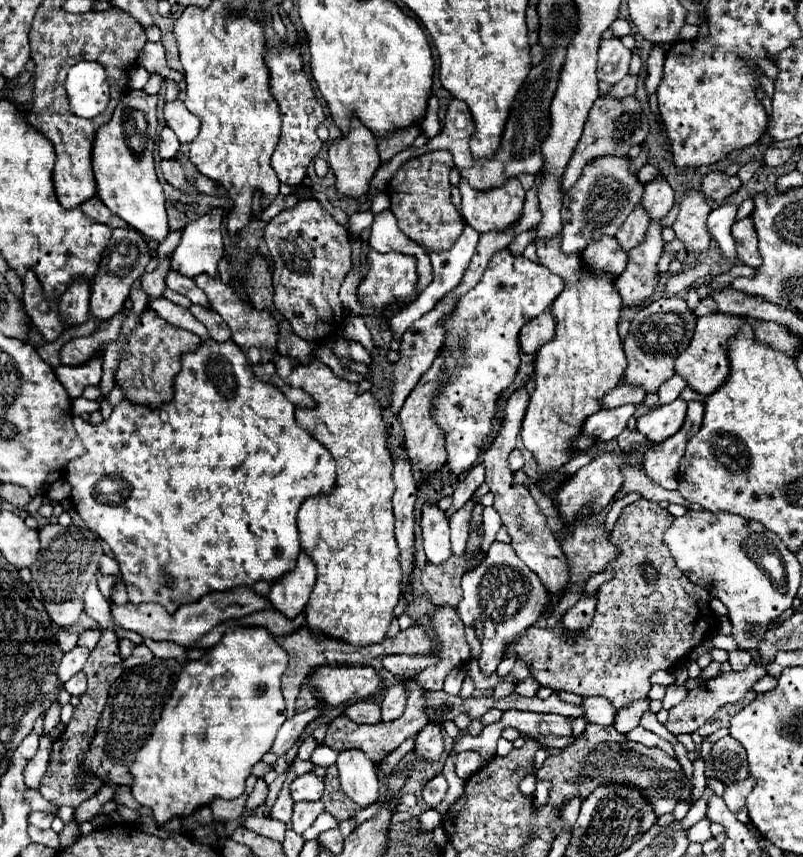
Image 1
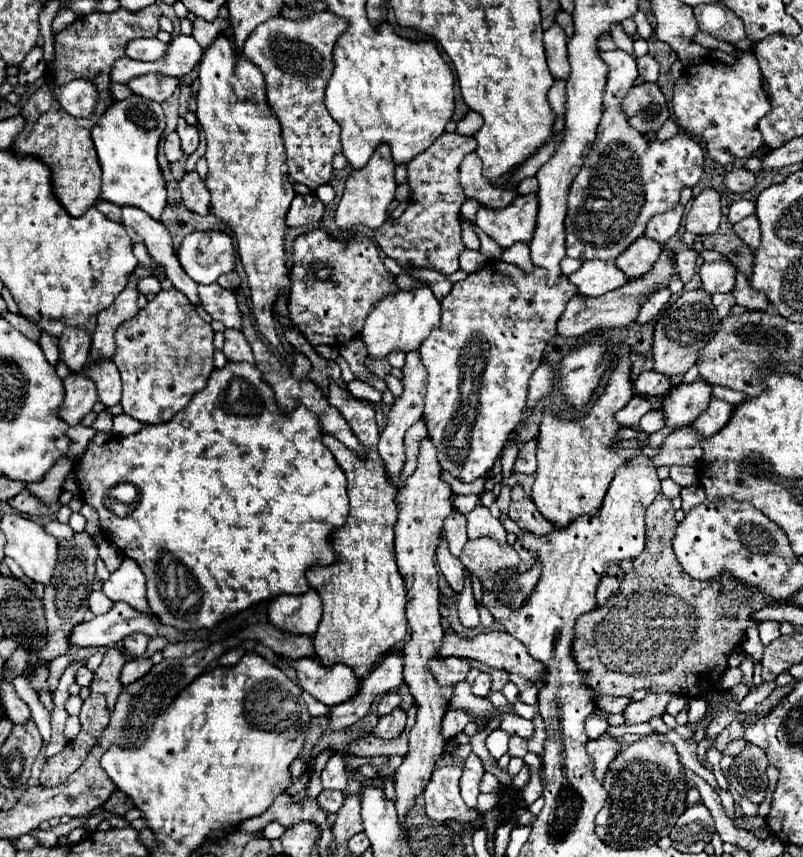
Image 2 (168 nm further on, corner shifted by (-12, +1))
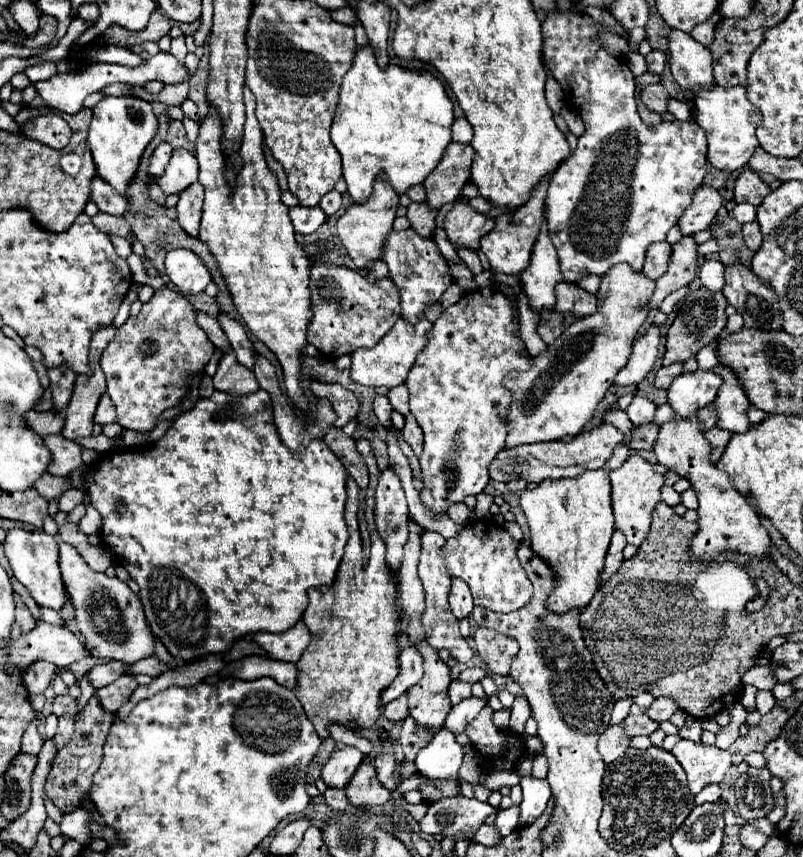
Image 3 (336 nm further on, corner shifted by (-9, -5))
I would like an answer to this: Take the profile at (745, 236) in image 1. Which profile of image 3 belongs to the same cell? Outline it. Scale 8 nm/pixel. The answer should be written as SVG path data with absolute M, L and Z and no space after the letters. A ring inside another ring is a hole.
M757 222L745 224L745 226L743 226L743 236L745 236L745 244L747 244L749 250L755 252L755 250L761 246L763 236L761 236L761 232L759 232L759 224L757 224Z

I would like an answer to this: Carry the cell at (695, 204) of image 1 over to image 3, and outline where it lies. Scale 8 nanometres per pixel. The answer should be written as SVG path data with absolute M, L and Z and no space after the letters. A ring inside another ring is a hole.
M699 186L693 196L693 202L689 204L689 208L685 210L685 214L679 220L679 230L685 236L691 236L699 230L709 228L709 224L713 222L719 208L721 208L719 190L715 190L711 186Z

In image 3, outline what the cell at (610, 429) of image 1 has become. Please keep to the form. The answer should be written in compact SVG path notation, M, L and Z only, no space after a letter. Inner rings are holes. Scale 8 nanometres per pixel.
M635 396L633 402L629 404L629 408L627 408L625 412L627 412L629 420L631 420L635 426L639 426L639 424L651 422L651 420L655 418L655 410L657 410L657 406L655 406L649 398L645 398L645 396Z

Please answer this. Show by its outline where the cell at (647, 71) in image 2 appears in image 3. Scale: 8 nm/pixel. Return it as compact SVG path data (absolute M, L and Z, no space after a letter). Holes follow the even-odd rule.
M653 50L651 54L645 56L645 60L647 60L647 66L649 66L649 72L661 74L663 68L665 68L665 62L667 62L667 54L661 52L661 50Z

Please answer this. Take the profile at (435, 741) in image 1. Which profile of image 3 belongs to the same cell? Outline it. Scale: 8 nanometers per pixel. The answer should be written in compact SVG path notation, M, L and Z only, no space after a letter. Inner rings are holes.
M465 698L463 702L459 702L457 706L451 708L451 712L447 714L445 720L445 728L451 730L453 734L461 734L465 730L465 726L479 714L479 710L487 704L487 698Z

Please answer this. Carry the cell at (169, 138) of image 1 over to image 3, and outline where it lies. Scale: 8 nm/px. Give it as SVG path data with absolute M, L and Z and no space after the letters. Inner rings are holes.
M161 142L161 144L155 148L155 152L151 154L151 158L149 158L149 168L147 168L147 170L149 170L149 174L151 174L151 176L155 176L155 178L159 178L159 176L163 174L165 166L167 166L167 162L169 162L171 154L173 154L171 144Z

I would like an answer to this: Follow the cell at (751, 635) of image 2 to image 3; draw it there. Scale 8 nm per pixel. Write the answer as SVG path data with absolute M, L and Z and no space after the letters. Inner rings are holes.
M743 686L743 694L739 698L739 702L743 704L743 708L747 708L747 710L755 708L755 692L757 690L753 686Z

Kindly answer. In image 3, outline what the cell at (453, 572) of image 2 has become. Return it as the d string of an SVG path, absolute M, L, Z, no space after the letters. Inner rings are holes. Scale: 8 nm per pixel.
M453 580L451 594L449 594L449 604L451 604L451 612L457 620L463 620L471 614L473 598L471 598L471 592L469 592L469 588L463 580Z

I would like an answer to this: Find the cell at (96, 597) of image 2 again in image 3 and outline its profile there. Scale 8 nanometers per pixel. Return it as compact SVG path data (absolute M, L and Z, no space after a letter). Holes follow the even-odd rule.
M51 516L45 518L44 532L52 534L59 546L59 562L61 562L61 574L65 590L75 606L75 622L79 628L79 634L85 638L87 650L91 650L91 656L97 658L109 658L109 660L121 660L125 664L133 664L137 660L149 658L155 654L155 640L153 634L145 622L143 606L139 604L137 594L121 582L119 578L109 578L105 572L95 572L87 566L87 562L81 558L77 548L63 542L59 538L58 526Z

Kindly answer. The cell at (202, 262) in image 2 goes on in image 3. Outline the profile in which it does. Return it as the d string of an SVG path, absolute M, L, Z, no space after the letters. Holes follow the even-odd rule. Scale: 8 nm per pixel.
M171 250L165 258L165 272L181 294L199 294L211 282L211 274L191 250Z

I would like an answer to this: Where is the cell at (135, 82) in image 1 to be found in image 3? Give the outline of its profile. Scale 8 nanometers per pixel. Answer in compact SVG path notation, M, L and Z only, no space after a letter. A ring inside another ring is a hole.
M155 54L135 68L119 66L119 82L133 86L143 86L151 80L159 80L163 84L177 84L183 78L185 78L185 66L181 66L171 54Z

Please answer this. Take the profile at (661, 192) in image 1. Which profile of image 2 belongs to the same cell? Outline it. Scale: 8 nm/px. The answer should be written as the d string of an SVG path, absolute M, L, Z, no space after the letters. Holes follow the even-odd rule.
M678 202L674 208L670 208L670 212L652 216L650 224L646 226L646 236L664 244L668 238L672 238L676 234L680 220L682 220L682 214L684 214L684 206Z

